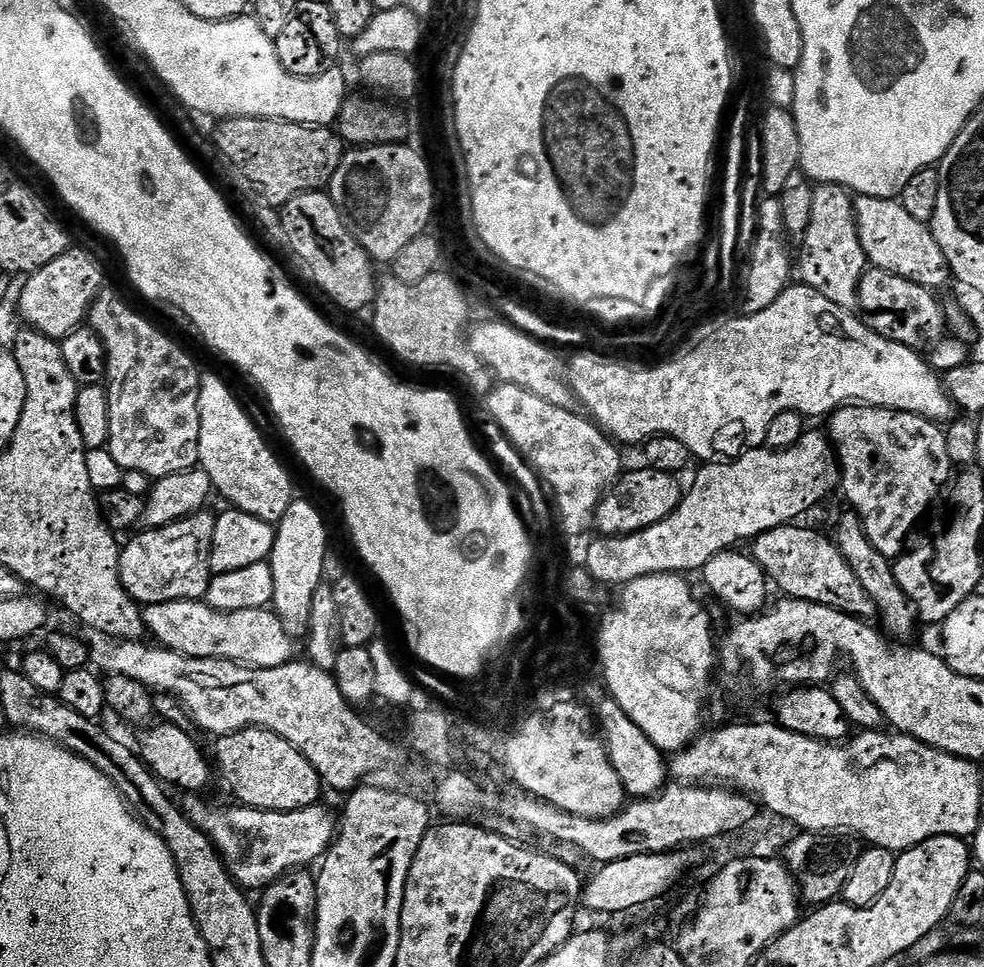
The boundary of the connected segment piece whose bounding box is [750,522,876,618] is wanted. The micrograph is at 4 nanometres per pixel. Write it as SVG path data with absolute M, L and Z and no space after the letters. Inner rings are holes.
M799 523L783 524L774 530L766 530L750 544L750 555L773 585L781 588L785 597L805 600L846 613L847 616L870 618L876 616L876 607L862 590L862 582L854 570L842 558L835 543L812 528L799 528Z

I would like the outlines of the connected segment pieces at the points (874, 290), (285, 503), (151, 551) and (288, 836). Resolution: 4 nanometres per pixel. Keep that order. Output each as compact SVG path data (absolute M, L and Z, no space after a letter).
M869 267L858 286L858 308L864 323L882 338L907 348L928 350L946 336L946 310L936 301L936 296L933 289L910 282L910 278L898 278L890 270Z
M208 374L200 377L200 397L198 398L200 411L200 462L199 467L210 478L213 489L220 492L229 501L231 507L239 508L246 514L254 514L254 518L262 518L267 524L277 525L286 513L294 499L292 480L286 469L280 465L280 460L268 449L262 433L256 429L256 424L244 413L244 408L232 397L232 392L216 376Z
M201 510L161 528L137 531L137 536L121 547L120 577L137 604L147 606L175 600L204 600L207 597L208 583L214 575L210 566L210 550L215 525L216 516L208 510Z
M200 794L185 795L184 814L195 828L212 839L228 873L245 890L263 890L286 872L304 870L312 866L308 864L323 861L338 835L337 813L335 816L324 802L302 810L271 812L243 806L219 808L216 804L207 804L204 798Z

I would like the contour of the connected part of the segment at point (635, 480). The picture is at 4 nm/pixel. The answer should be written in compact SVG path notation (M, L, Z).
M637 466L633 472L625 471L620 479L605 492L596 507L595 527L606 536L625 536L641 532L666 518L681 502L682 484L677 477Z

